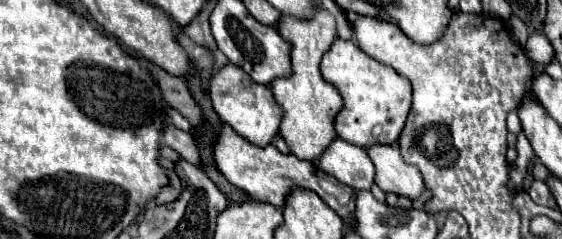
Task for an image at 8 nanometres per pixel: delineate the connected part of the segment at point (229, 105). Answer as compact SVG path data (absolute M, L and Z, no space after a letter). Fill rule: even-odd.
M228 63L222 69L218 69L210 79L208 97L210 97L212 107L218 113L218 117L224 123L228 123L238 135L248 139L250 143L266 147L272 141L272 137L278 133L282 111L276 105L270 87L252 81L250 75L244 73L240 67Z

